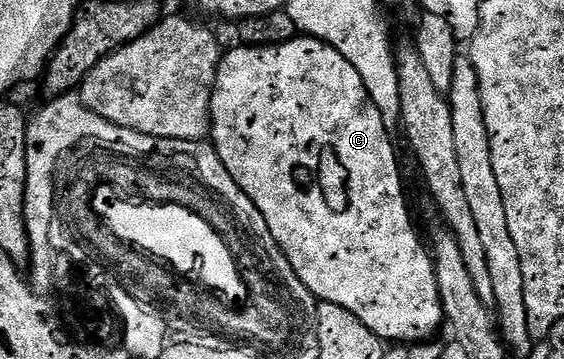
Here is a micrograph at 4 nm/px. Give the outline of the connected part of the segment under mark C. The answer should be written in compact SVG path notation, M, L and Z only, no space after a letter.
M299 34L294 39L276 46L237 47L231 52L229 49L222 57L213 100L210 103L210 136L220 162L224 162L224 170L228 170L236 186L240 186L240 190L244 190L244 194L252 198L256 210L264 214L264 222L268 222L272 238L276 238L292 270L296 270L296 278L304 282L304 286L314 295L315 300L323 304L344 306L344 310L352 310L352 314L356 314L356 318L360 318L360 322L364 322L364 326L368 326L368 330L372 330L383 342L428 339L444 324L440 290L434 273L434 258L423 237L422 240L418 237L418 232L410 221L410 208L406 205L406 192L402 189L402 172L398 169L398 156L394 153L393 142L390 141L392 132L384 126L384 118L380 118L380 110L376 110L364 86L364 78L360 78L356 66L352 66L352 62L348 62L348 58L340 54L340 50L305 34Z

